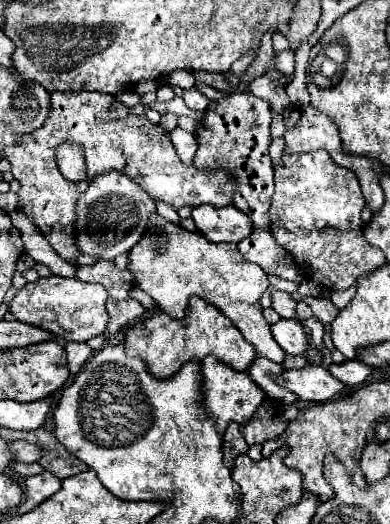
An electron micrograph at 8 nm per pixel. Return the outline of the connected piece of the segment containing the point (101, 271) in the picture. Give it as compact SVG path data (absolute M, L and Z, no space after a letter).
M103 259L87 267L77 267L75 277L87 283L101 283L113 299L127 299L129 289L135 285L135 279L127 269L117 269L113 261Z

